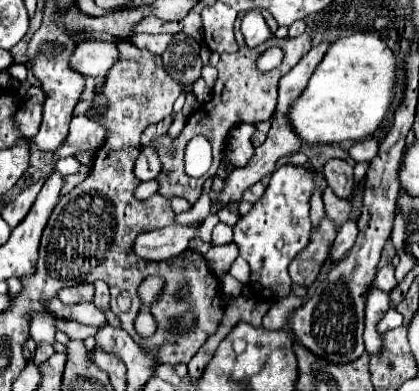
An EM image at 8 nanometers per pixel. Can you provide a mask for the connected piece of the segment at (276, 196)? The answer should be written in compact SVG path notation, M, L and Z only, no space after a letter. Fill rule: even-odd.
M282 165L278 167L272 177L270 185L264 191L264 197L256 201L250 213L234 225L234 243L240 249L240 257L248 261L252 271L252 293L256 297L274 301L286 297L292 287L292 279L288 275L290 261L310 243L312 225L310 225L310 197L316 189L324 191L326 179L322 171L296 167L296 165Z

